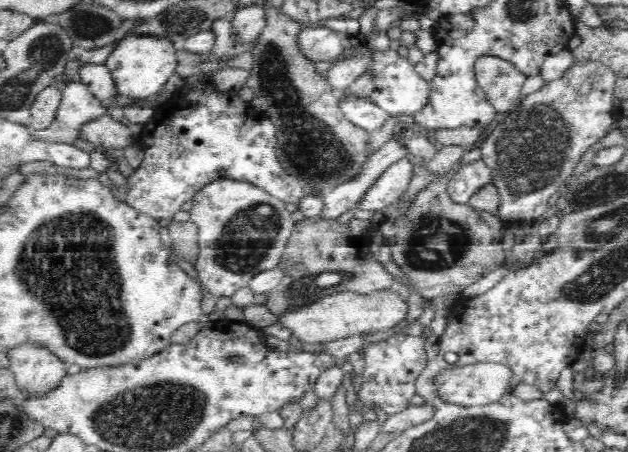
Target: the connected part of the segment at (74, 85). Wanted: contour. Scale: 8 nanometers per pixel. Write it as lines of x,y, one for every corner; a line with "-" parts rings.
78,77
66,82
60,95
53,122
43,130
27,128
29,141
73,143
79,137
78,128
82,122
106,112

